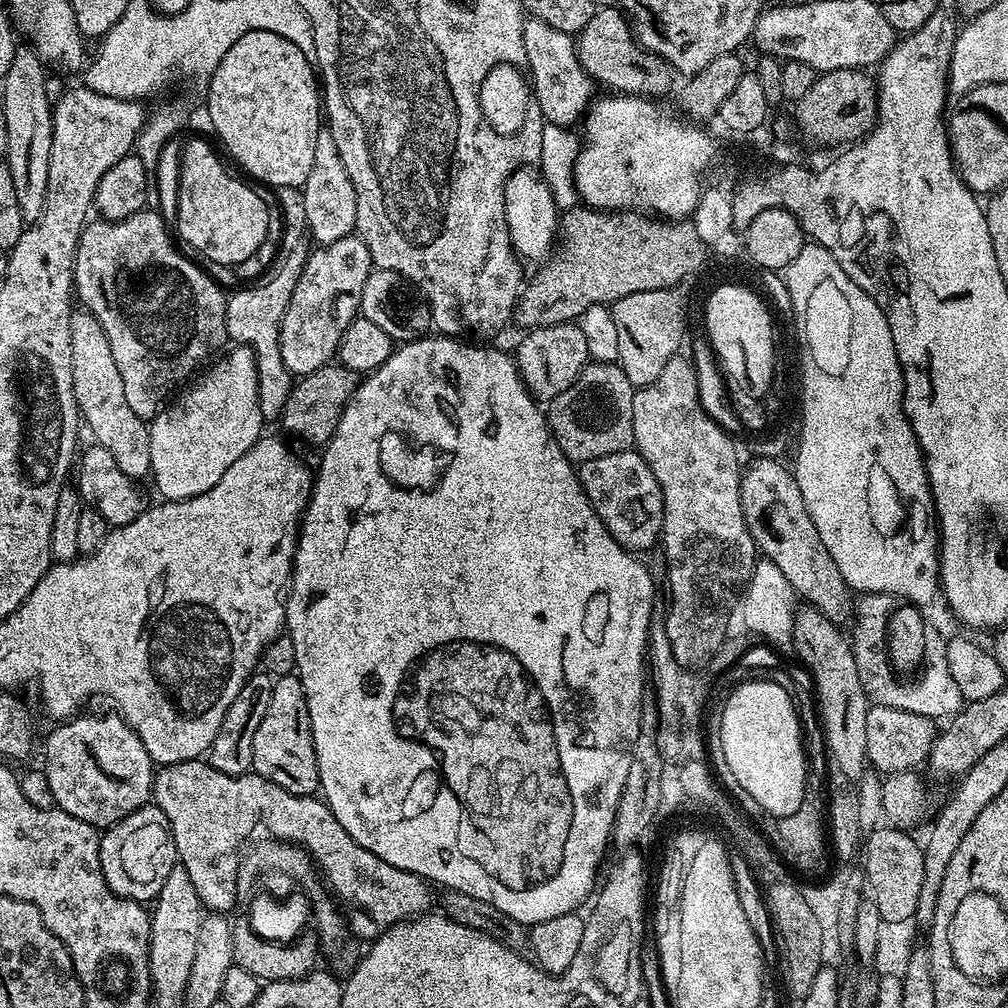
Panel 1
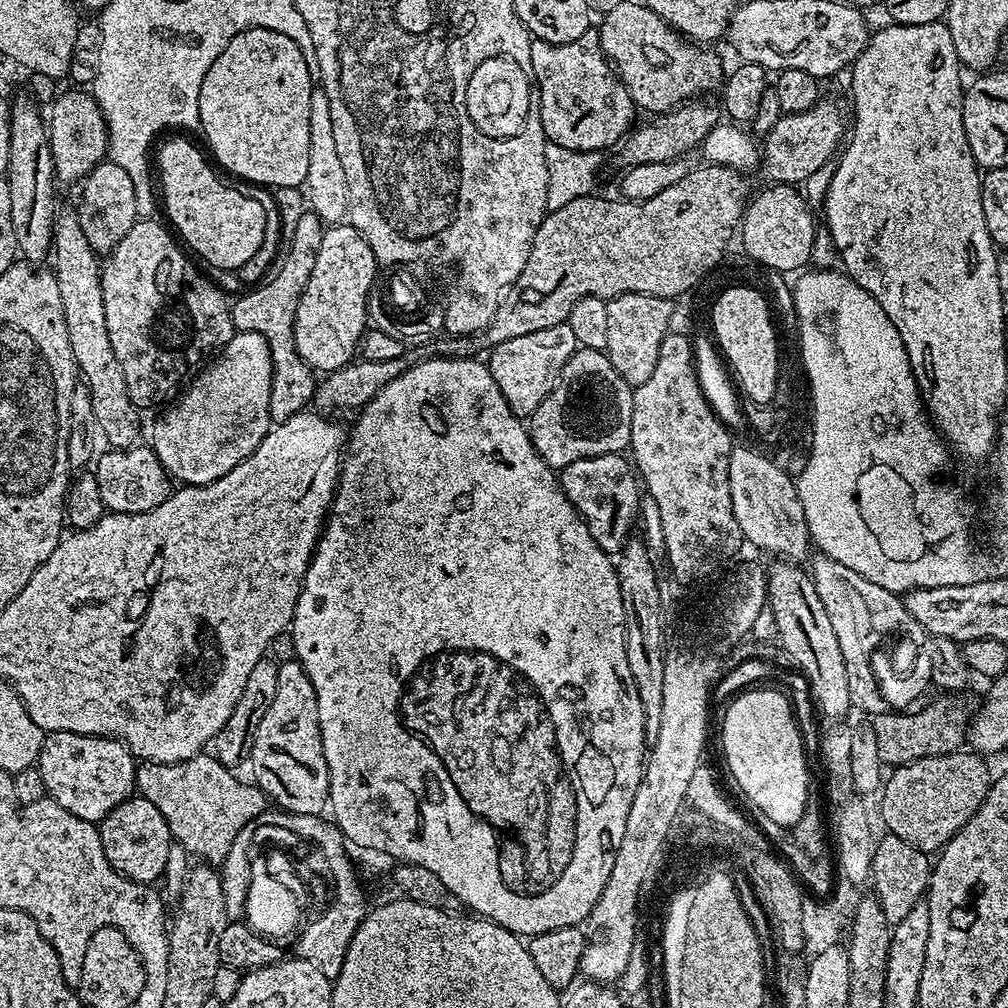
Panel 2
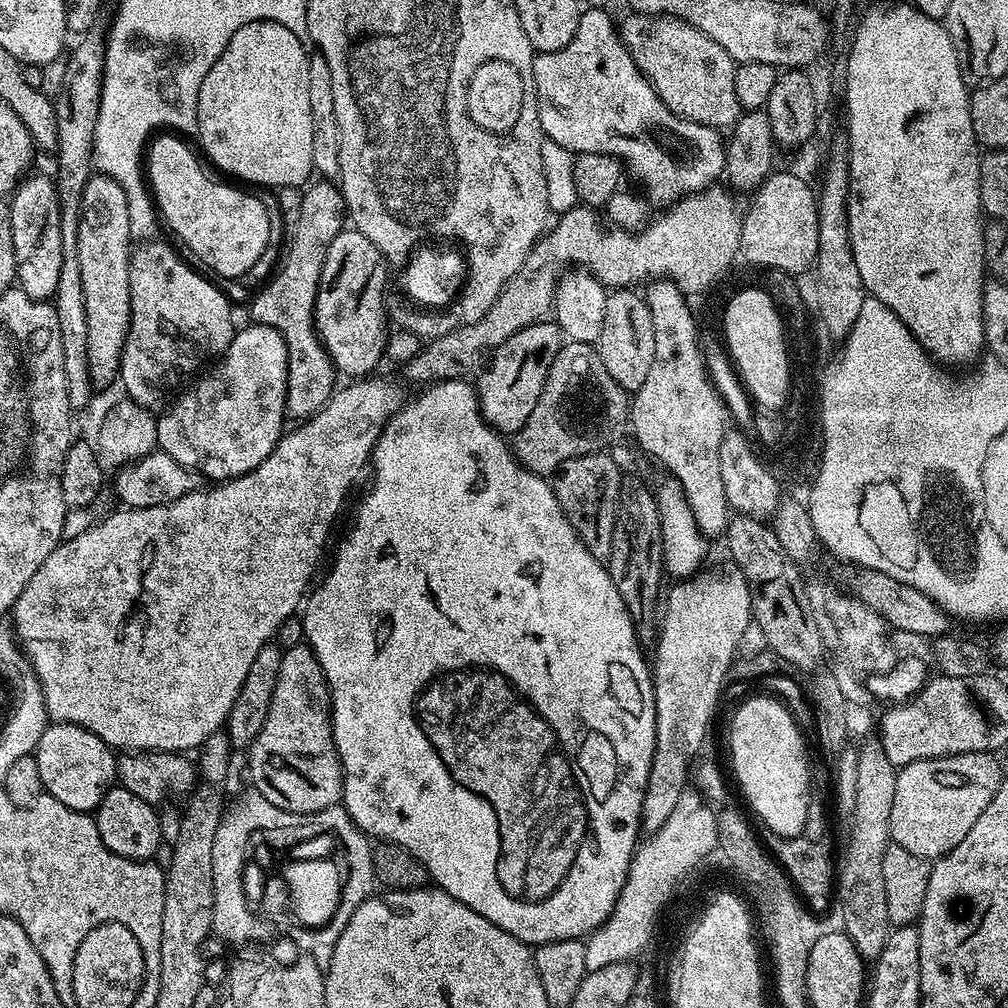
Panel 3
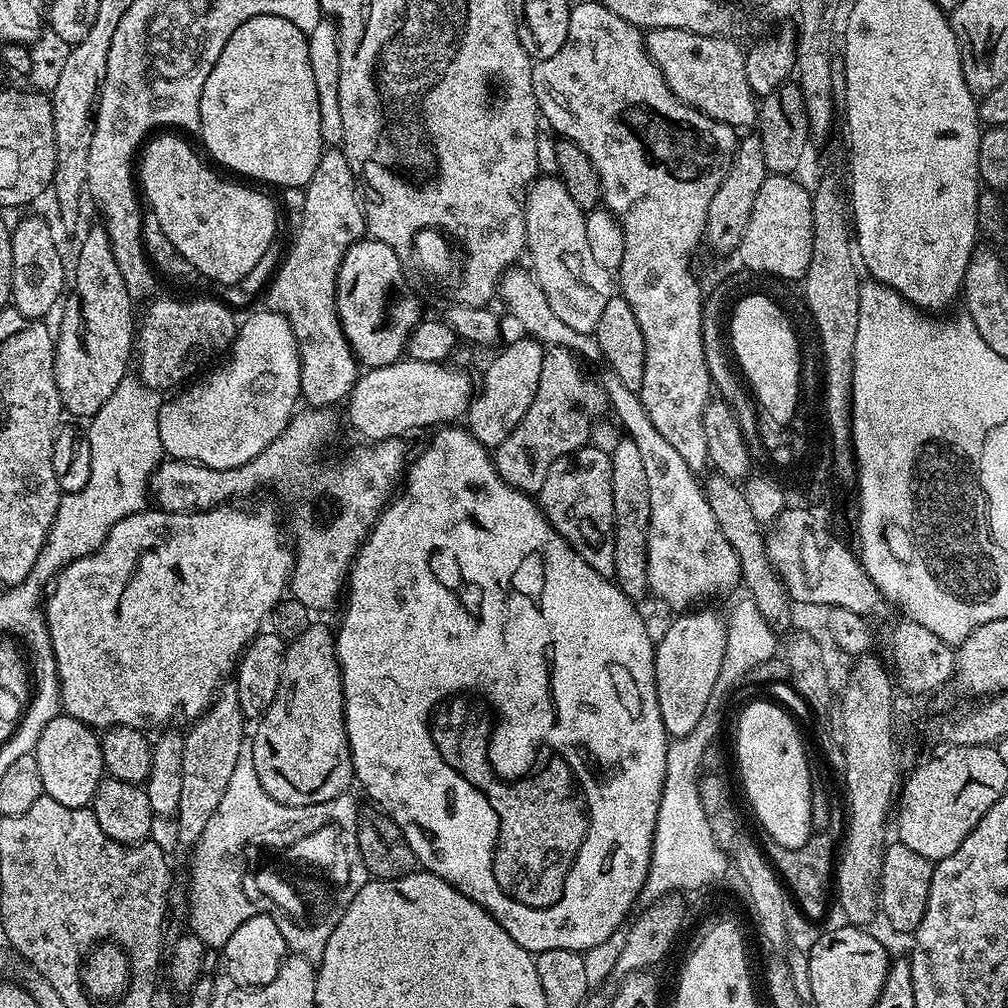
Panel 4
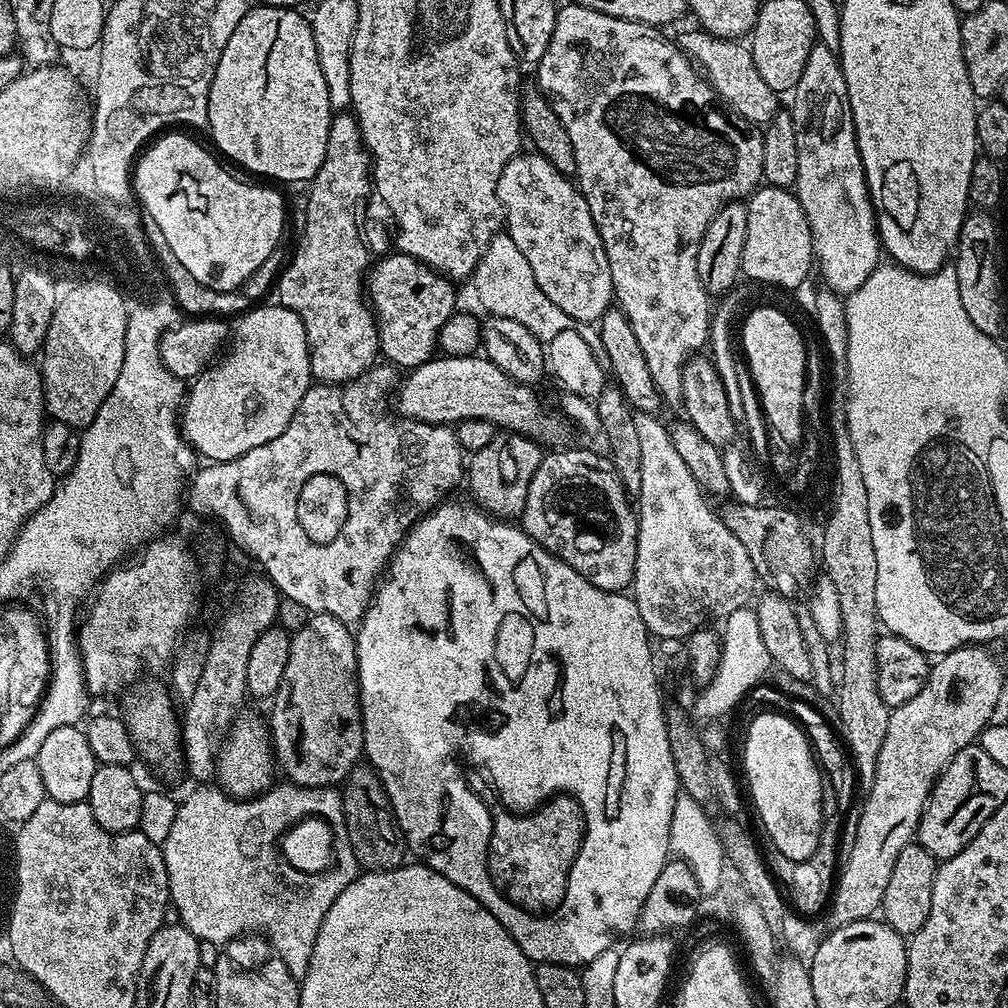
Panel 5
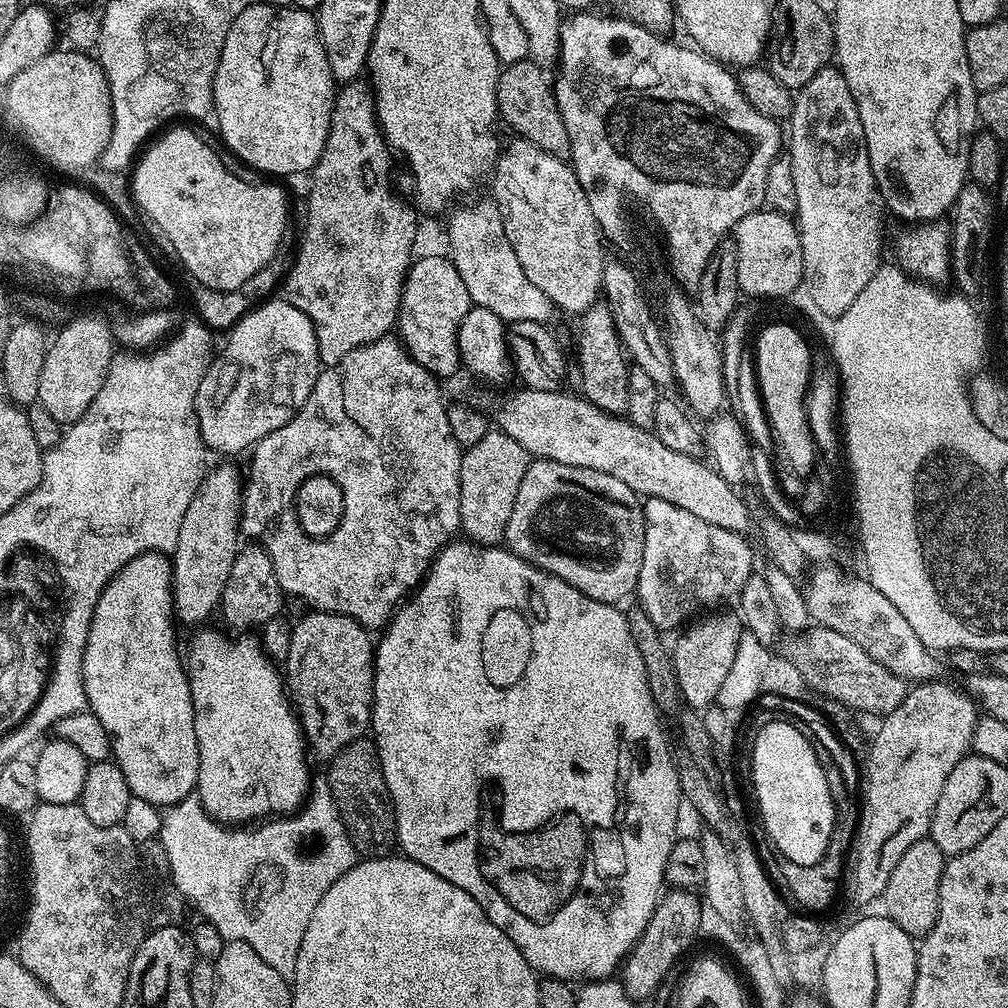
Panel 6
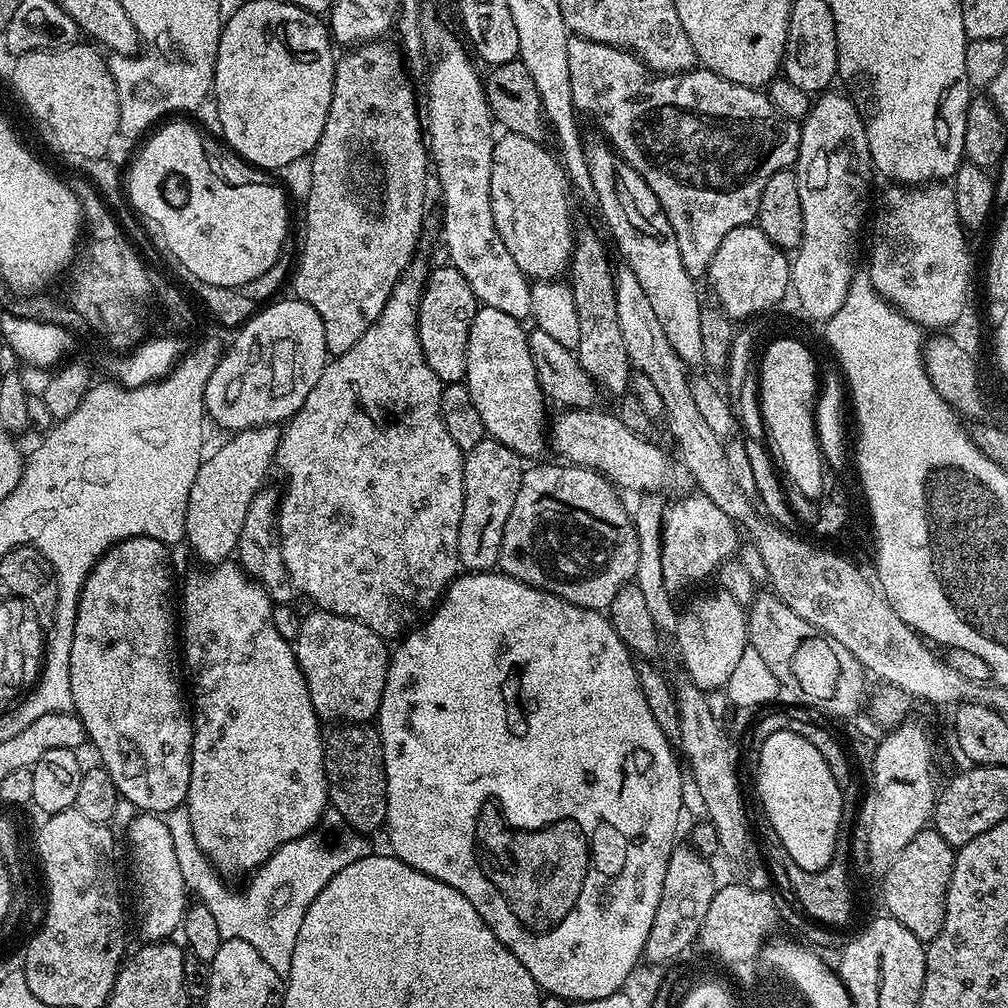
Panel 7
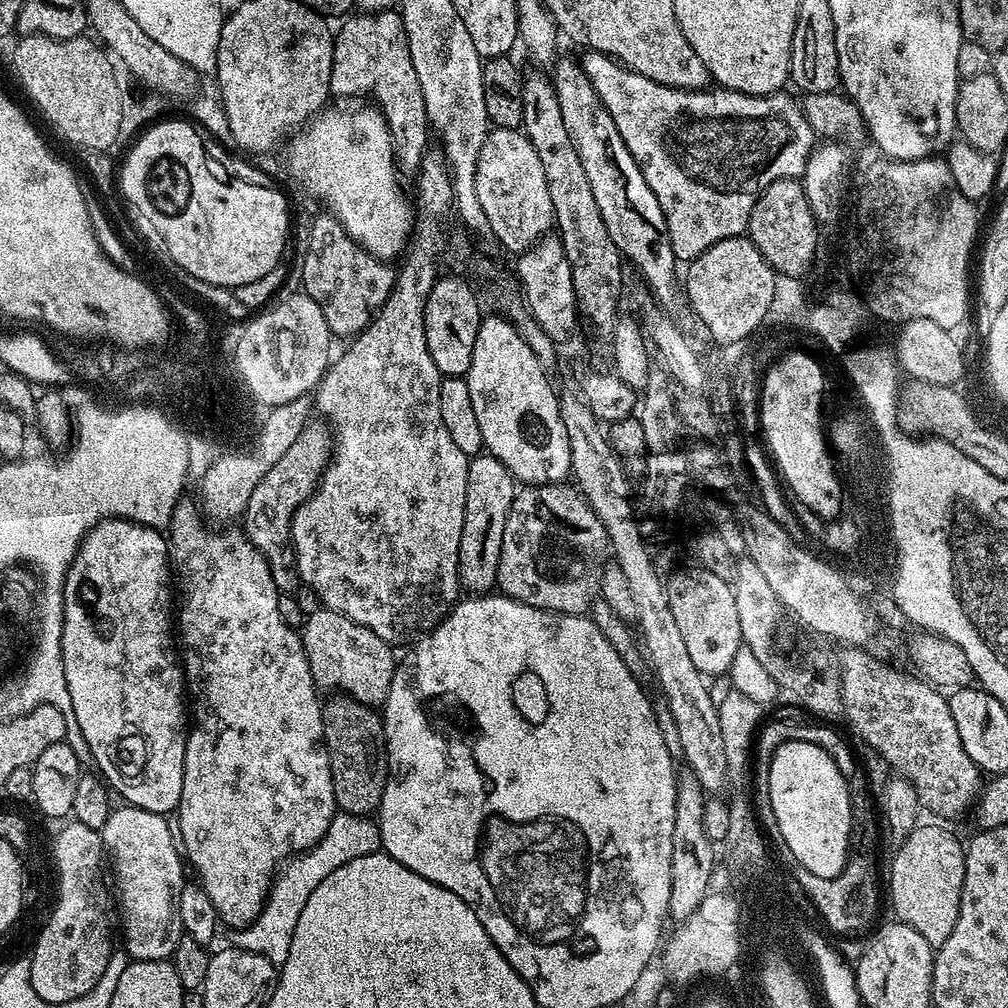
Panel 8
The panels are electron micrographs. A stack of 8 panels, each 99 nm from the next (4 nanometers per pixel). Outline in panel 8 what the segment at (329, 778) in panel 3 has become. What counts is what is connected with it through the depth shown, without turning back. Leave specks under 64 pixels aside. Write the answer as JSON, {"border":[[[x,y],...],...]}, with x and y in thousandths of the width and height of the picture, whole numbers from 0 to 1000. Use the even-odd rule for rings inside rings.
{"border":[[[320,601],[303,614],[300,634],[304,657],[314,684],[333,683],[329,685],[351,691],[356,698],[380,699],[395,658],[395,651],[389,648],[392,647],[390,640],[375,633],[371,625]]]}

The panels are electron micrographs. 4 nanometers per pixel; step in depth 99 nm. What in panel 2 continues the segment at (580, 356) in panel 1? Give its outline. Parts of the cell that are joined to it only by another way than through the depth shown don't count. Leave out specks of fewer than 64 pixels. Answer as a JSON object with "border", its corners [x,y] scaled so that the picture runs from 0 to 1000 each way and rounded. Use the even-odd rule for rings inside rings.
{"border":[[[561,319],[554,323],[542,323],[542,327],[530,327],[530,331],[518,331],[518,335],[506,335],[485,348],[488,350],[482,353],[484,366],[509,411],[524,415],[530,407],[534,407],[538,395],[550,387],[558,371],[558,363],[562,363],[572,344],[569,327],[565,327]]]}

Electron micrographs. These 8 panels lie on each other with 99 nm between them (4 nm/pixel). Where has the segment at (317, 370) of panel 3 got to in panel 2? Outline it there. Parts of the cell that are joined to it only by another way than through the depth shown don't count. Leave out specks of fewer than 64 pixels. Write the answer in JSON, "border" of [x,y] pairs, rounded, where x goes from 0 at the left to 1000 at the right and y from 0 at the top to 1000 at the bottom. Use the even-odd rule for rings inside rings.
{"border":[[[302,208],[290,226],[290,243],[287,244],[286,251],[285,246],[281,251],[273,267],[274,274],[273,270],[267,273],[257,284],[235,293],[228,302],[231,326],[234,329],[260,331],[260,335],[264,335],[264,343],[268,343],[268,415],[271,421],[284,419],[292,415],[292,411],[303,408],[311,400],[313,392],[315,377],[312,372],[312,366],[296,351],[294,340],[290,336],[296,300],[304,288],[304,280],[308,280],[308,272],[312,272],[312,256],[315,256],[315,244],[319,244],[322,225],[321,219],[316,218],[310,209]]]}

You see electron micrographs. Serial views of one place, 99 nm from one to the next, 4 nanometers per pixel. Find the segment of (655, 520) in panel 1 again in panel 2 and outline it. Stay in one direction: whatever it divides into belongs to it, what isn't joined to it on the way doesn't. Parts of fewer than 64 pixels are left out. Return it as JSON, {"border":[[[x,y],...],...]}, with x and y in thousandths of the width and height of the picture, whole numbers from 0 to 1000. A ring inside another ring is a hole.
{"border":[[[610,448],[577,454],[573,458],[565,458],[565,462],[555,465],[554,468],[562,494],[565,494],[581,522],[585,522],[589,538],[593,538],[595,545],[604,550],[615,549],[619,539],[625,535],[626,528],[623,527],[626,526],[627,519],[632,519],[637,495],[636,477],[628,461],[622,455],[619,457],[619,454]]]}

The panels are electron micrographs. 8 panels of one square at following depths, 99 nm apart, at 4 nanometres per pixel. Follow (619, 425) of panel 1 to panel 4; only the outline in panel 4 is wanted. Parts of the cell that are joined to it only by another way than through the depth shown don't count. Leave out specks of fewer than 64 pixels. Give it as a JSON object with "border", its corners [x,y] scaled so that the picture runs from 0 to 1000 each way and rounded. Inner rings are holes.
{"border":[[[544,345],[541,348],[538,355],[538,371],[534,375],[534,391],[530,391],[530,399],[526,399],[522,415],[518,415],[518,419],[510,423],[510,428],[506,435],[502,435],[502,438],[498,438],[490,445],[494,470],[508,484],[535,486],[538,478],[542,478],[542,470],[546,470],[546,462],[550,462],[555,452],[565,450],[584,439],[588,422],[593,415],[600,412],[598,409],[604,404],[604,397],[602,388],[596,382],[594,385],[579,370],[578,363],[580,364],[573,356],[572,350],[566,349],[563,345]]]}

